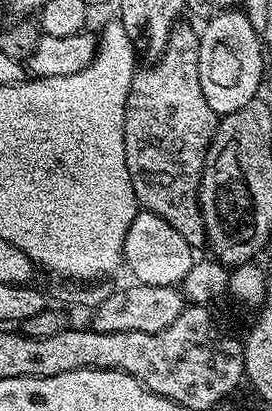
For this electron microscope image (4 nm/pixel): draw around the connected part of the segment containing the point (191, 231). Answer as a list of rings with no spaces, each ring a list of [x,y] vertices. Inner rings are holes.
[[[185,23],[177,24],[172,30],[168,46],[155,58],[152,70],[147,73],[144,67],[137,68],[132,77],[130,95],[126,103],[124,120],[124,142],[126,143],[126,167],[130,171],[130,183],[134,183],[134,195],[141,210],[158,215],[186,239],[193,247],[205,244],[203,213],[199,203],[200,174],[204,169],[212,139],[216,136],[218,115],[206,103],[202,95],[202,83],[198,75],[198,50],[200,39],[197,30]]]

